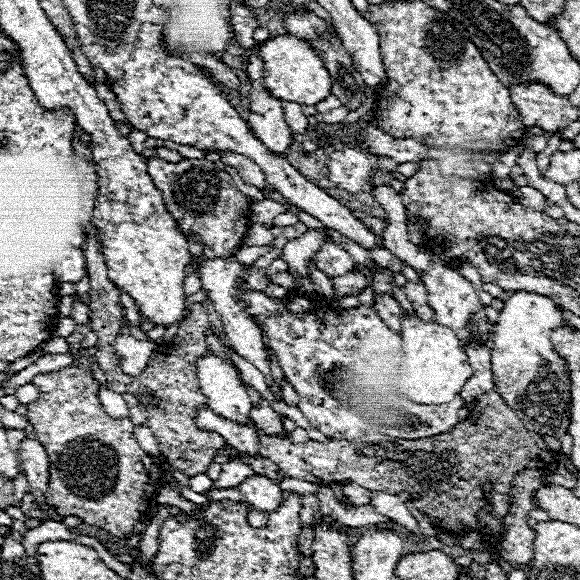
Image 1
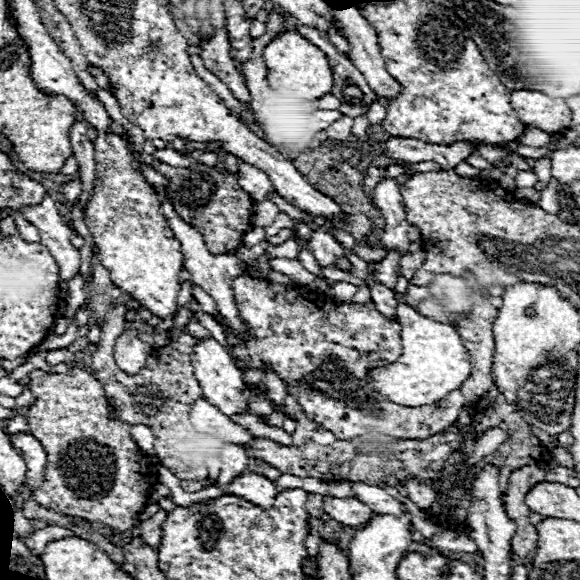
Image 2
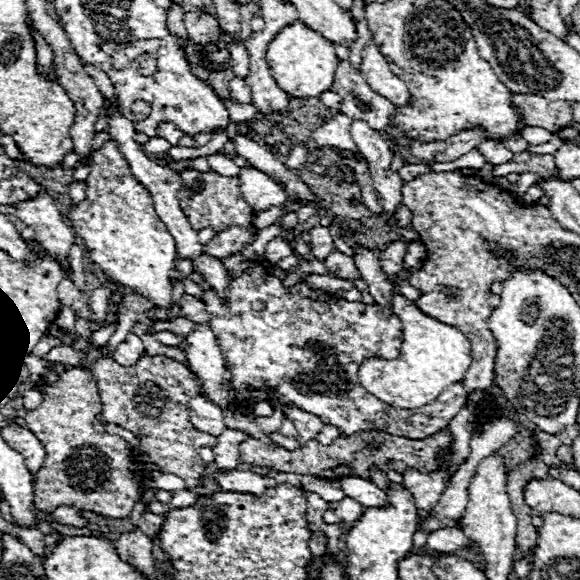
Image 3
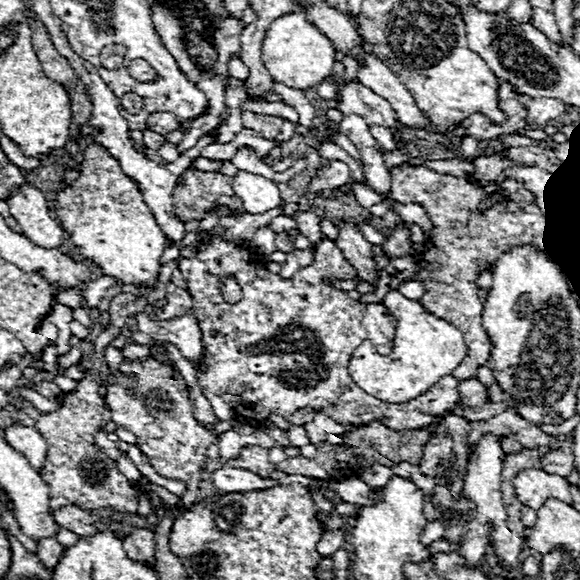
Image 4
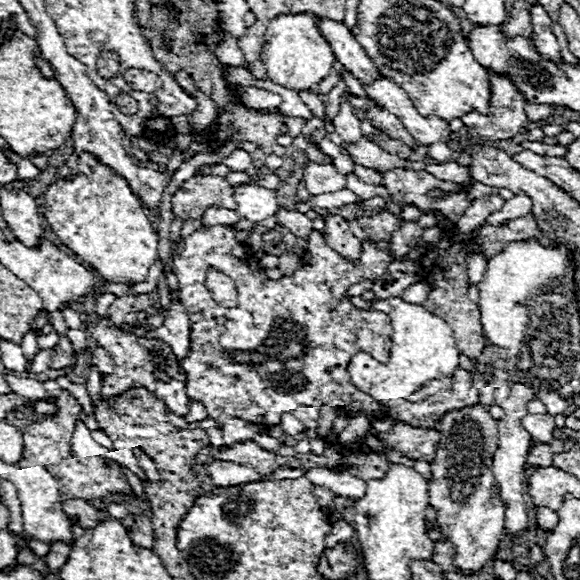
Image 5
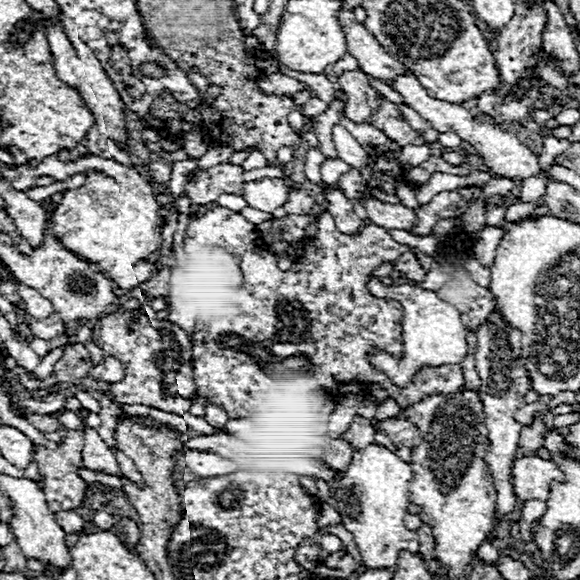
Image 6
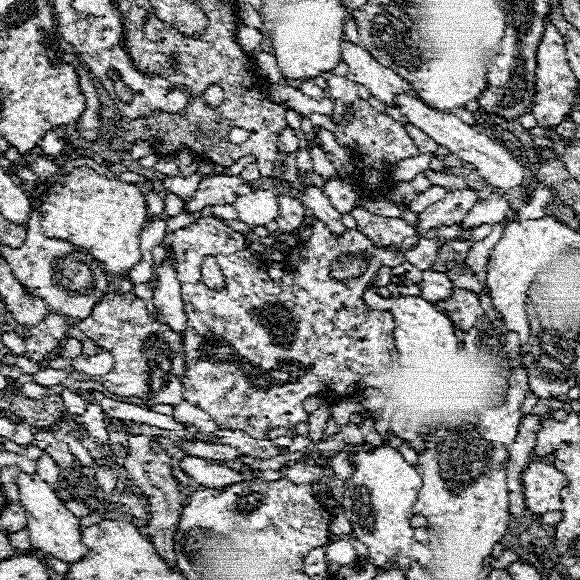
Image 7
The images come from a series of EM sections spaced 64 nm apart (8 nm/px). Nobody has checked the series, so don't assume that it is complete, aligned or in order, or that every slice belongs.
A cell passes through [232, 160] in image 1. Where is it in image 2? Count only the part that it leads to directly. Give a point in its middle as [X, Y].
[255, 183]

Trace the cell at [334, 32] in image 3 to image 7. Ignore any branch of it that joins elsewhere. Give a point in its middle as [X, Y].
[384, 83]

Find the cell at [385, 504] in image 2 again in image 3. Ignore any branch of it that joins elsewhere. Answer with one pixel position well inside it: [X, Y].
[363, 491]

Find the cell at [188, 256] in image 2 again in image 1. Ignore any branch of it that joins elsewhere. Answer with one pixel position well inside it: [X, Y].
[218, 276]

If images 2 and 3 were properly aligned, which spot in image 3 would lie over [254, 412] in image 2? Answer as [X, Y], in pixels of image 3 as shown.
[254, 412]

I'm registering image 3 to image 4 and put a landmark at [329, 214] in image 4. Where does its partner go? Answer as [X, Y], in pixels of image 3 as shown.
[337, 217]

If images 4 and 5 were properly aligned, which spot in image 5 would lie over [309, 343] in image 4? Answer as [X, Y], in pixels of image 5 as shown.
[305, 348]

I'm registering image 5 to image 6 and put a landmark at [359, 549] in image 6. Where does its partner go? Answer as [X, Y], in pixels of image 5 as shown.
[373, 558]

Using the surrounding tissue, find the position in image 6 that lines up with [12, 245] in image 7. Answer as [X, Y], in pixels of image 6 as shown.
[23, 256]

